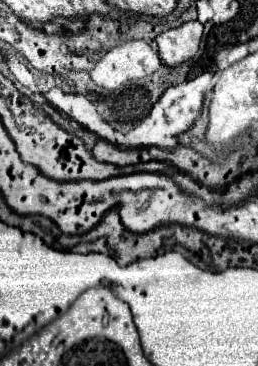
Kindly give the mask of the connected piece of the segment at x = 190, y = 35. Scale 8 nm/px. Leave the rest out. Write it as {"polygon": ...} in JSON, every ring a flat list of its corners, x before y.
{"polygon":[[187,21,181,27,163,31,157,37,161,61,169,67,189,61,199,49,201,33,203,33,203,25,199,21]]}

